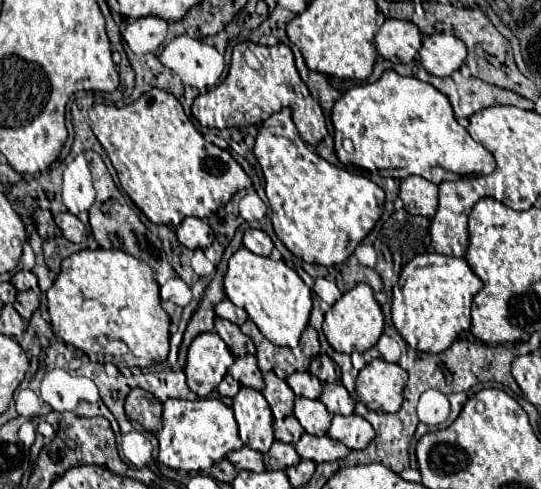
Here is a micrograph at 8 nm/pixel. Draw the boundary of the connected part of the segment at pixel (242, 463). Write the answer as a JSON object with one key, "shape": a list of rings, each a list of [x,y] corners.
{"shape":[[[241,447],[237,451],[231,451],[227,455],[227,459],[233,463],[233,467],[237,471],[255,471],[255,473],[261,473],[265,471],[263,467],[263,455],[251,447]]]}

